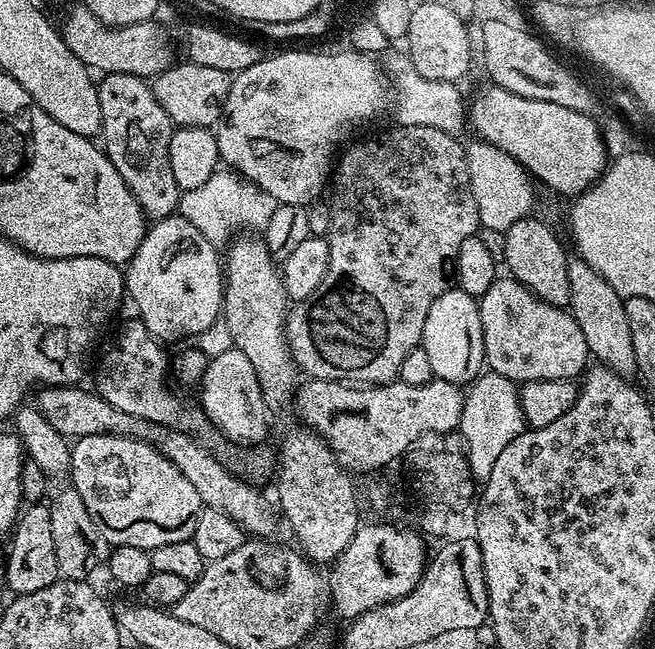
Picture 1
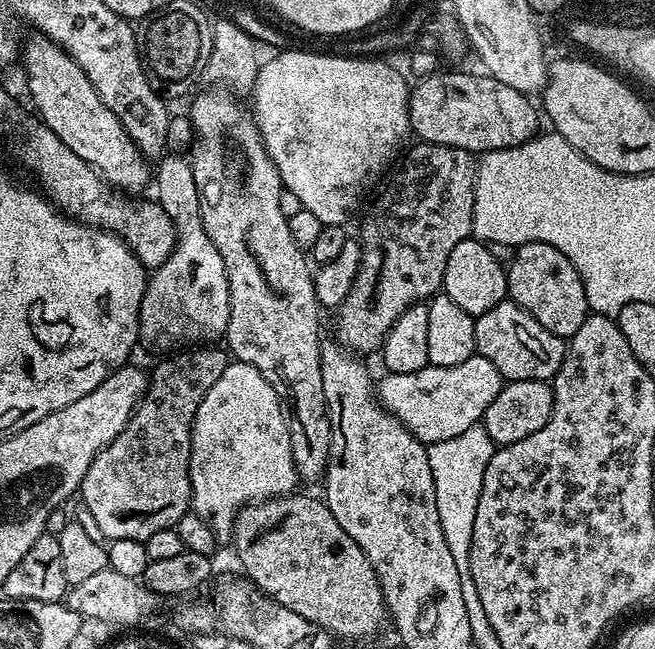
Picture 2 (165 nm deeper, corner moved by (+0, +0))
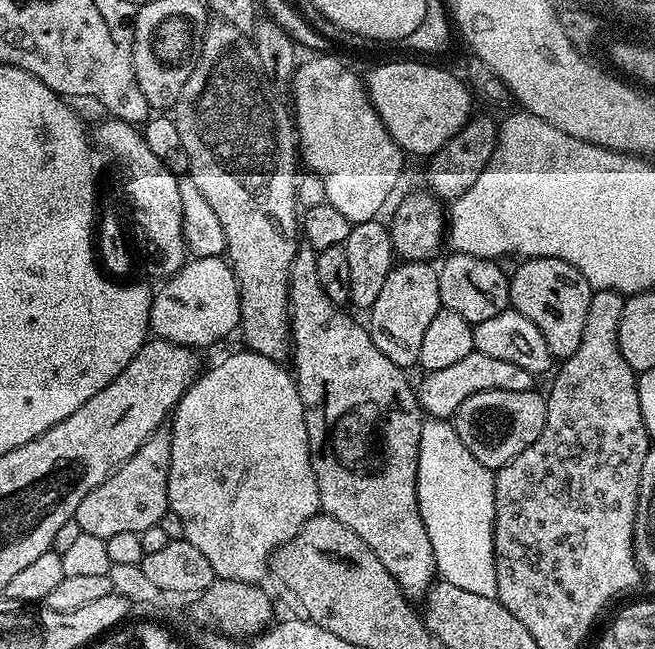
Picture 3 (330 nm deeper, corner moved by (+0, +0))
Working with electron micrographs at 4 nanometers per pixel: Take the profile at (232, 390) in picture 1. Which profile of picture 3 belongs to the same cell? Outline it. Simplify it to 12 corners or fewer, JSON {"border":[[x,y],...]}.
{"border":[[241,350],[170,417],[168,507],[259,583],[321,511],[293,373]]}

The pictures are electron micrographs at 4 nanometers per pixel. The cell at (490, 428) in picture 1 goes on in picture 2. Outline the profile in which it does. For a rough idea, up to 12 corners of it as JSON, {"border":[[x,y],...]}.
{"border":[[483,423],[427,445],[438,518],[473,626],[488,623],[468,569],[482,478]]}

